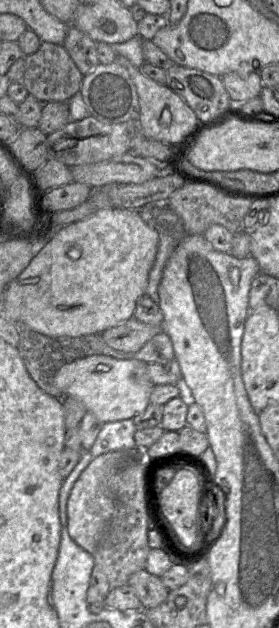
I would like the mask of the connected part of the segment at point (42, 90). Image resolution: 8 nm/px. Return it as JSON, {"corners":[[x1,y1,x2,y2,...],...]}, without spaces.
{"corners":[[42,42,40,48,33,54,25,56,25,72,22,79,28,93,42,103,67,102,80,91,84,75,64,45]]}

